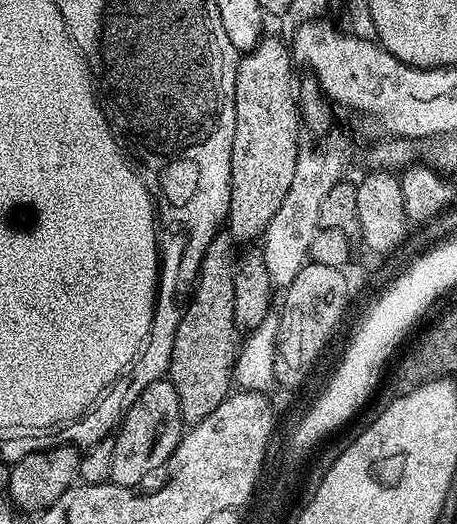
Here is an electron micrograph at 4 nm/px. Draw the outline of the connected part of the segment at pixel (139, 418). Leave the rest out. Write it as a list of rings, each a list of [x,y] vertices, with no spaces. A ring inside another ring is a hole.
[[[167,380],[150,384],[138,400],[126,412],[114,437],[114,456],[108,472],[111,481],[119,486],[139,487],[155,470],[163,471],[167,467],[172,453],[178,448],[185,433],[186,423],[180,416],[178,392],[174,384]]]

